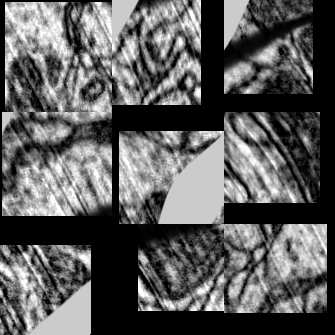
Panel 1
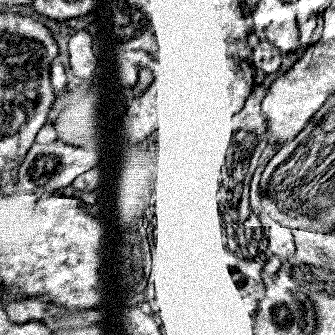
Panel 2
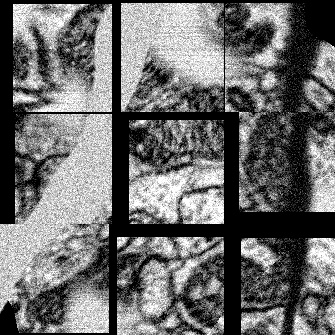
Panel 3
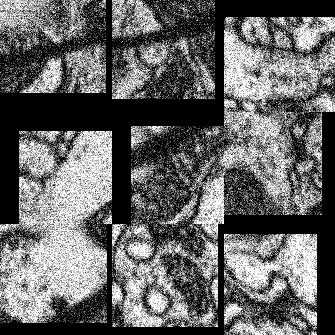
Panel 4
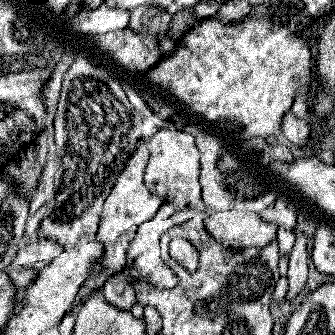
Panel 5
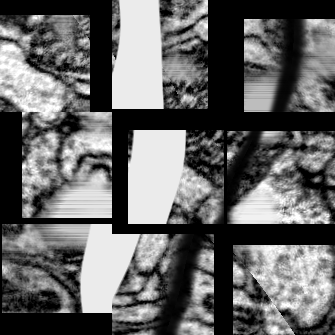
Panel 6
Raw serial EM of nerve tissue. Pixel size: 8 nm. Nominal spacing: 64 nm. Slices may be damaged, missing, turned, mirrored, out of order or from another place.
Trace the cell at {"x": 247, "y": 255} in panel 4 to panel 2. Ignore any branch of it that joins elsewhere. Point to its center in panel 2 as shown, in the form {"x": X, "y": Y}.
{"x": 144, "y": 114}

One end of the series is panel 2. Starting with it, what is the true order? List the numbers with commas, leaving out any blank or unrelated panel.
2, 6, 5, 3, 1, 4

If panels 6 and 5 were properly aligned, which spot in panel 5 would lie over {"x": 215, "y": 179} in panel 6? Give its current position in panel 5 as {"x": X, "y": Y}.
{"x": 131, "y": 167}

